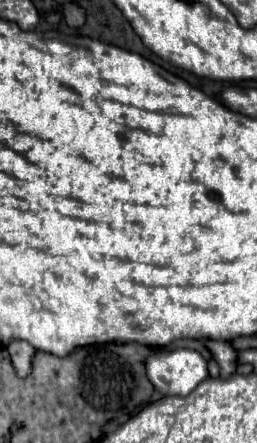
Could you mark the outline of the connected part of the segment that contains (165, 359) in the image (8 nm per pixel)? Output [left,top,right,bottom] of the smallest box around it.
[145,348,209,396]

